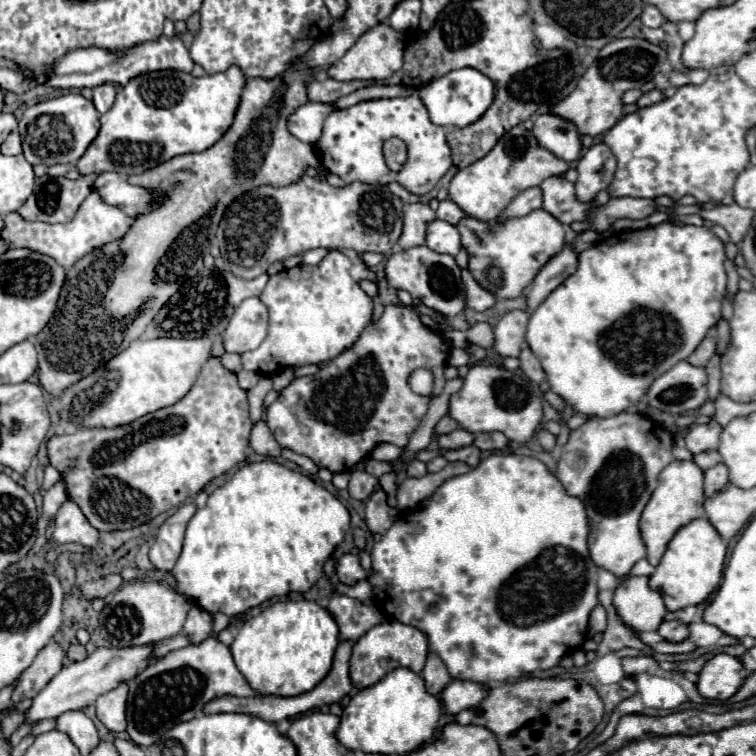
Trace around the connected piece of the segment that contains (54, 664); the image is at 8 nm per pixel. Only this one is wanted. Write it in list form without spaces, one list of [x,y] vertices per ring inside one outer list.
[[[50,640],[34,658],[34,662],[22,672],[20,682],[12,694],[12,702],[34,698],[60,672],[62,660],[64,660],[64,650],[54,640]]]

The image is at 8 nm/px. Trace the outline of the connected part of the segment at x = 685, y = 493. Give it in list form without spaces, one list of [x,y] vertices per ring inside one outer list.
[[[674,460],[670,462],[660,478],[658,478],[658,488],[654,490],[650,502],[646,504],[644,512],[642,512],[642,520],[640,520],[640,532],[644,538],[644,544],[648,548],[648,562],[652,566],[656,566],[662,558],[662,554],[666,552],[668,542],[672,540],[672,536],[676,534],[678,528],[686,526],[688,522],[696,520],[696,518],[704,518],[704,472],[702,468],[698,468],[692,460]]]

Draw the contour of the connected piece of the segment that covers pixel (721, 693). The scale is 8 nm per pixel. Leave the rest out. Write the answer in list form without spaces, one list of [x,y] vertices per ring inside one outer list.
[[[716,654],[698,672],[698,694],[708,700],[728,700],[742,686],[748,672],[742,662],[728,654]]]

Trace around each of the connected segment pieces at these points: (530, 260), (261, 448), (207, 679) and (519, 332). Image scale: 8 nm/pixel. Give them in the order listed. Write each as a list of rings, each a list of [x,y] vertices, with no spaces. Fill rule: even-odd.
[[[538,208],[528,216],[482,222],[464,216],[458,222],[462,246],[468,252],[468,270],[474,280],[496,298],[518,298],[534,280],[538,270],[564,248],[564,226],[546,210]]]
[[[258,420],[252,426],[252,434],[250,434],[250,446],[254,452],[262,454],[262,456],[280,456],[282,454],[282,446],[276,442],[276,438],[272,436],[268,424],[264,420]]]
[[[212,636],[198,646],[186,646],[166,654],[162,660],[150,664],[144,672],[130,680],[128,688],[130,694],[126,708],[126,732],[138,746],[150,746],[160,738],[160,734],[164,734],[172,726],[200,716],[204,704],[212,698],[226,694],[244,698],[256,696],[256,692],[236,668],[230,648],[214,640]]]
[[[512,310],[506,316],[502,316],[502,320],[498,322],[498,326],[494,328],[494,350],[500,356],[518,356],[522,350],[522,342],[524,342],[524,326],[528,324],[528,312],[524,310]]]

